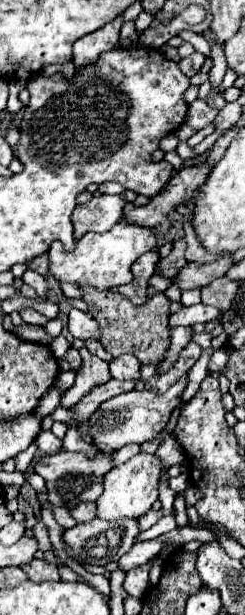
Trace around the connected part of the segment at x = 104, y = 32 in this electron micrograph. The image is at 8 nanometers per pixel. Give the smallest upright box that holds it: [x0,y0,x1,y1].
[73,17,123,71]

